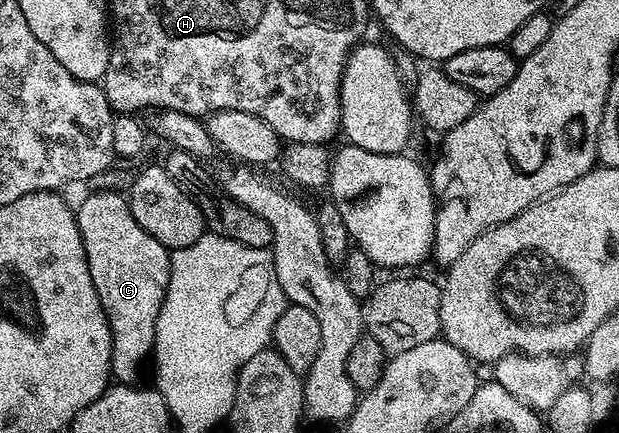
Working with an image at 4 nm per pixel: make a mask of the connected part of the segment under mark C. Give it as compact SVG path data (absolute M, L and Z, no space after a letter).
M93 192L81 205L76 205L75 215L79 234L83 238L83 246L87 254L87 266L91 270L91 282L95 282L95 290L99 294L99 302L105 311L105 317L111 330L113 349L111 350L111 376L117 384L136 385L141 376L141 367L153 355L155 342L155 322L159 318L159 310L163 306L165 291L169 285L170 249L163 247L158 240L151 238L139 222L135 222L135 214L131 214L129 201L117 192Z

